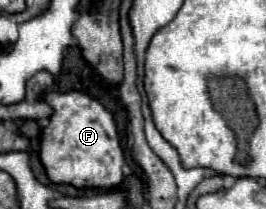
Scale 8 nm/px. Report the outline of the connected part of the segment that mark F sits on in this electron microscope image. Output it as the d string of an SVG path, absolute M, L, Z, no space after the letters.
M50 92L42 96L54 110L50 124L42 132L40 144L40 160L46 168L46 174L56 184L72 184L76 188L114 188L122 182L122 166L124 166L124 150L120 146L118 128L114 116L94 98L84 92Z

